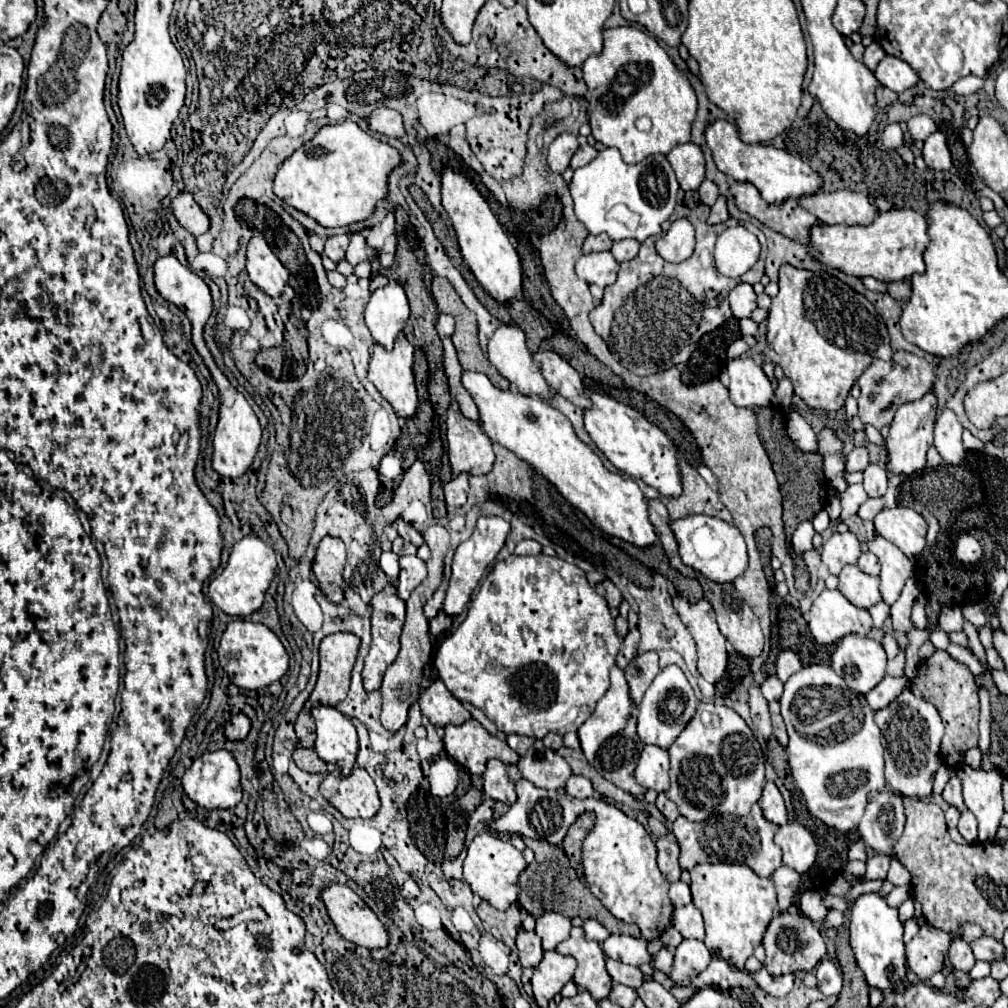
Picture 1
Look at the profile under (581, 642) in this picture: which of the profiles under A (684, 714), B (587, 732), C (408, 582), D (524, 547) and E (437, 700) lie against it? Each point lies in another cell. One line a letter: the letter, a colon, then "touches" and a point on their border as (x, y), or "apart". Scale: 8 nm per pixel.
A: apart
B: touches (600, 698)
C: apart
D: touches (527, 555)
E: touches (449, 690)

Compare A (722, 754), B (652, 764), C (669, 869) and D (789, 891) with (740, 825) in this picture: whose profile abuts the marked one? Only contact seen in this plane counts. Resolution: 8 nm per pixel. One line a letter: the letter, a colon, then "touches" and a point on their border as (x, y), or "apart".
A: touches (717, 814)
B: apart
C: touches (679, 851)
D: touches (775, 870)

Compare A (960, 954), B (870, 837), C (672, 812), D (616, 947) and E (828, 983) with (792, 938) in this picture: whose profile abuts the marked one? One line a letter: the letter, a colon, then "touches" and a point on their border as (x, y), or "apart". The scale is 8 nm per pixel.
A: apart
B: apart
C: apart
D: apart
E: touches (818, 962)

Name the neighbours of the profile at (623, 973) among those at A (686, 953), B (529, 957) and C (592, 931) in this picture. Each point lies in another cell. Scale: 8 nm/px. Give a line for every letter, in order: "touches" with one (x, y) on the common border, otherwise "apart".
A: apart
B: apart
C: apart

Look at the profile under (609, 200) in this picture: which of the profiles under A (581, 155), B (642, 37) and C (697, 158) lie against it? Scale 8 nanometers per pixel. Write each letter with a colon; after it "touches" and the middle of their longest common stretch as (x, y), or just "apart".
A: touches (587, 163)
B: touches (636, 162)
C: touches (673, 171)

